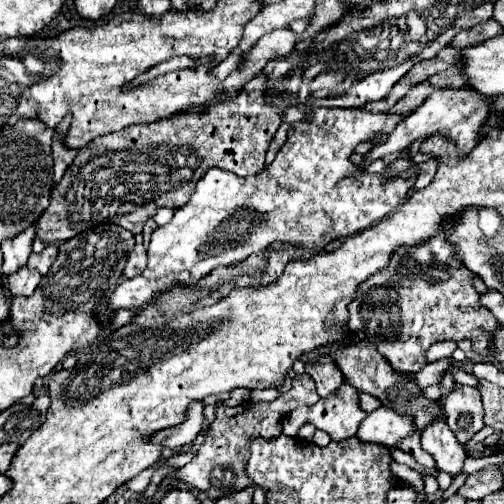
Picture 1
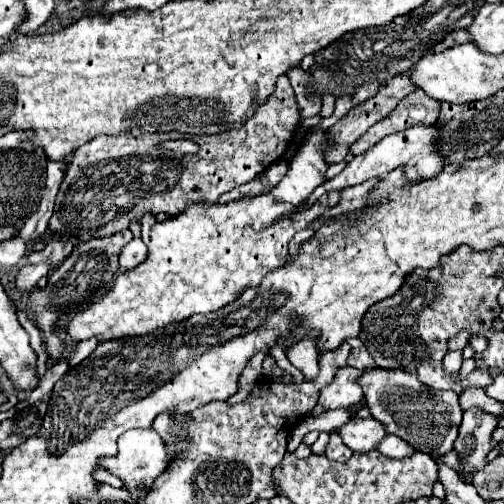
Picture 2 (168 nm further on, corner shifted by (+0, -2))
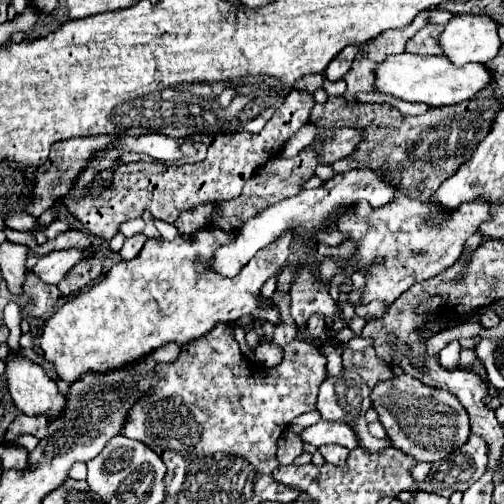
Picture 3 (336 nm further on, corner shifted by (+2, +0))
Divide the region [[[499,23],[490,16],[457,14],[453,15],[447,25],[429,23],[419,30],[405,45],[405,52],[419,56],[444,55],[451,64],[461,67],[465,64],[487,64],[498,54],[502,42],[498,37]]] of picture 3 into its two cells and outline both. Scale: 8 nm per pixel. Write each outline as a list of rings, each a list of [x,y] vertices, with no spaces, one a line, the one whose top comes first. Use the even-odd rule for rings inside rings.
[[[453,15],[438,39],[441,55],[457,67],[471,63],[487,64],[502,45],[498,25],[490,16]]]
[[[427,24],[407,40],[405,52],[419,56],[441,55],[438,39],[440,39],[440,33],[443,32],[444,28],[445,25]]]

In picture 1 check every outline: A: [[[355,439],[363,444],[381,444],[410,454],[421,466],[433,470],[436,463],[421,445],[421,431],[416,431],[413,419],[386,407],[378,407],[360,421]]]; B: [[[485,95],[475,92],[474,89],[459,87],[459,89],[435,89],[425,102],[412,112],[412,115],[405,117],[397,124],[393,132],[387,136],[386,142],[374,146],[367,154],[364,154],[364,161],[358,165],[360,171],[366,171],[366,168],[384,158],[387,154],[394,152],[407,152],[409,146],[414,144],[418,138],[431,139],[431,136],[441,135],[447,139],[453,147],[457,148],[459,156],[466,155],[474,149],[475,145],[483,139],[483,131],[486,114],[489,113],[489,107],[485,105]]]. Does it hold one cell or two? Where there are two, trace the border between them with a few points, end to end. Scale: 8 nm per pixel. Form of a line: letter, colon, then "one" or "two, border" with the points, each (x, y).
A: two, border (415, 431), (412, 430), (392, 446)
B: one

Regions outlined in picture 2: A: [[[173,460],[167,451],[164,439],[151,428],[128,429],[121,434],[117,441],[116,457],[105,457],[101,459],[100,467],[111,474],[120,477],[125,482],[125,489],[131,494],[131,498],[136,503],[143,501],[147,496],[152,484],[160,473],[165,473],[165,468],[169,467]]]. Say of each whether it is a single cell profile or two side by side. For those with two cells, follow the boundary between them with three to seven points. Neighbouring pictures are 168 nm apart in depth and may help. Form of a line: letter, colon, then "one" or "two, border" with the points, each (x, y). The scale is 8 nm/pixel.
A: one

